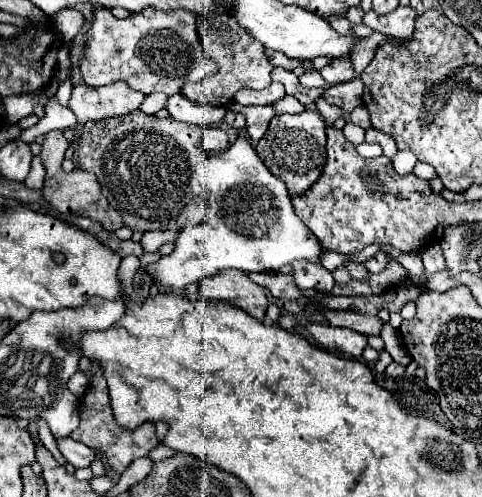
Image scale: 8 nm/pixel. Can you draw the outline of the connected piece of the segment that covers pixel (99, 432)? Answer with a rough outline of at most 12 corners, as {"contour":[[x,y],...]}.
{"contour":[[101,371],[81,399],[71,439],[103,451],[111,473],[159,445],[153,423],[115,423]]}

